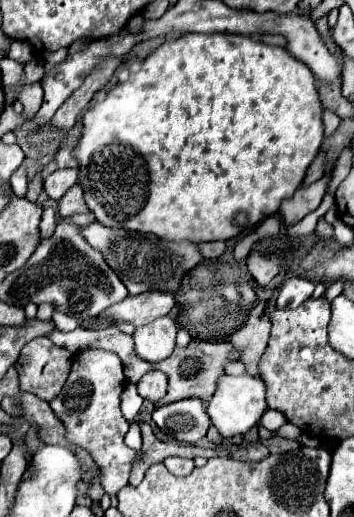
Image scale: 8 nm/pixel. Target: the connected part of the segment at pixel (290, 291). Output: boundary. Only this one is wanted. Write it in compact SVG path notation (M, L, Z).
M291 278L291 280L283 282L281 292L277 296L277 308L289 310L289 308L301 306L307 298L311 298L313 288L315 288L315 284L305 278Z

